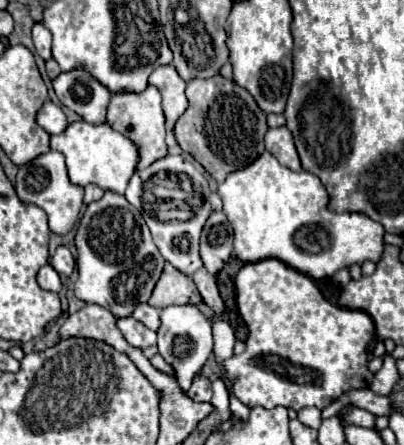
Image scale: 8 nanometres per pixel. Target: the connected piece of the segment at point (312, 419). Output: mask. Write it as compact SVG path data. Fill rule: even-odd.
M301 409L301 411L297 413L297 419L299 419L303 425L307 425L307 427L317 429L317 427L321 425L321 411L319 411L319 409Z

